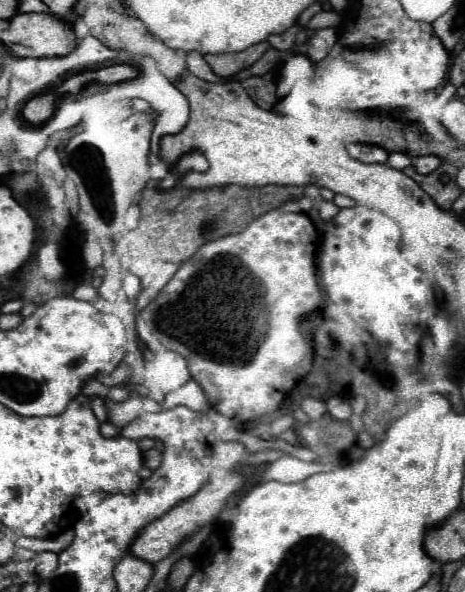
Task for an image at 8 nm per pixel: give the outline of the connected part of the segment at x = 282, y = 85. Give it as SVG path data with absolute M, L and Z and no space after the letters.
M290 56L284 66L282 66L282 74L280 74L280 80L278 80L278 100L286 98L292 90L292 86L302 80L302 74L314 74L314 64L306 58L306 56Z

